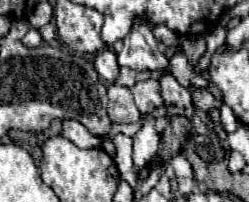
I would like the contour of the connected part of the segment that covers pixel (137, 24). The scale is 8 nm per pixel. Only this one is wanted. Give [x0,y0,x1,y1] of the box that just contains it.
[118,20,168,70]

